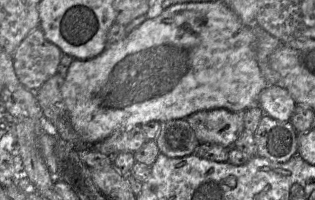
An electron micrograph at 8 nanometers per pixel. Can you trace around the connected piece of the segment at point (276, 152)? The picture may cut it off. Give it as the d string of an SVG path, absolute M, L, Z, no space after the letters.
M264 114L254 132L257 156L272 162L287 162L298 156L298 135L290 121L279 121Z

